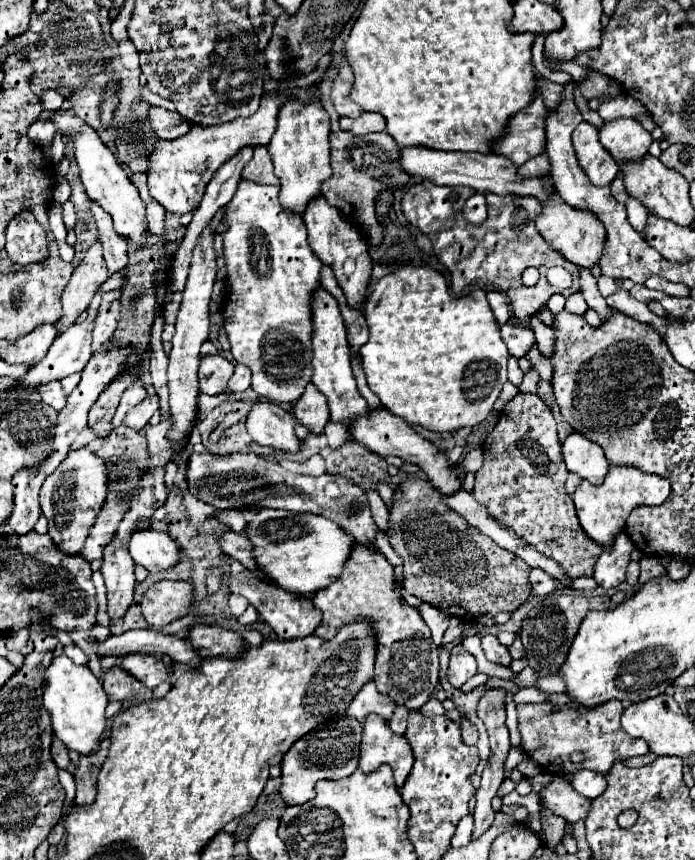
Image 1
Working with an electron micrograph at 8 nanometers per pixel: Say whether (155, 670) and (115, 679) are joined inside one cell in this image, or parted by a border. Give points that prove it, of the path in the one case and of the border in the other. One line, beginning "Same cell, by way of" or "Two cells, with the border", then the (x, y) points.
Two cells, with the border (119, 665), (122, 670), (125, 670), (134, 678), (140, 680), (143, 686)

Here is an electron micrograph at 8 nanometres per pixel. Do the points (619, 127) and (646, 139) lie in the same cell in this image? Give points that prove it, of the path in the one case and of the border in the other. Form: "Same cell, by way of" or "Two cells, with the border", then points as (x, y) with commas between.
Same cell, by way of (634, 131)

